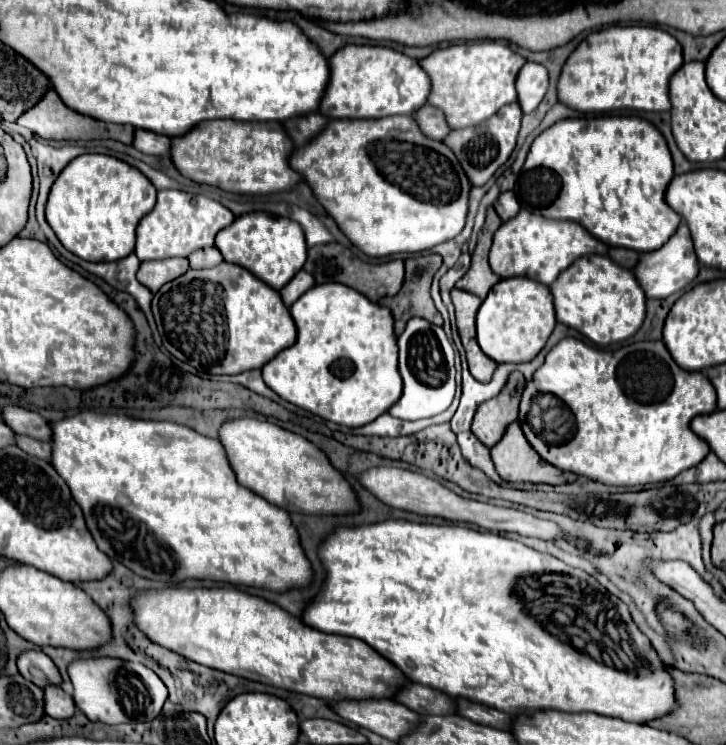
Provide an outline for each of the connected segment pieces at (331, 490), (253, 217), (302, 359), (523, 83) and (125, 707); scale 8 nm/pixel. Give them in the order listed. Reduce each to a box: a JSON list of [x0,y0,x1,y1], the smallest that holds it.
[[218,417,358,515],[216,213,306,289],[262,283,402,427],[518,63,548,113],[68,657,168,725]]

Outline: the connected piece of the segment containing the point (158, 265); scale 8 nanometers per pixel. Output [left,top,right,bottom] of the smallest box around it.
[138,259,188,293]

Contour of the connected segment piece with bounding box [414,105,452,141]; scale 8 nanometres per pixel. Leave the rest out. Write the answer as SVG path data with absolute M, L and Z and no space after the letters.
M426 105L426 109L422 109L422 113L414 115L414 119L418 119L418 125L422 125L422 131L428 137L434 137L438 141L448 137L448 133L452 131L444 113L438 107L432 107L432 105Z

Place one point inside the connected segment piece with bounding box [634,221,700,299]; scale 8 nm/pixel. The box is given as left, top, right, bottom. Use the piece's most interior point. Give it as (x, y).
(667, 270)

